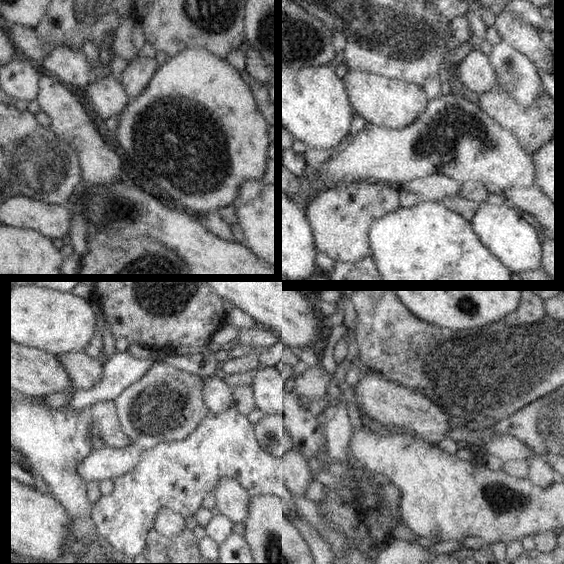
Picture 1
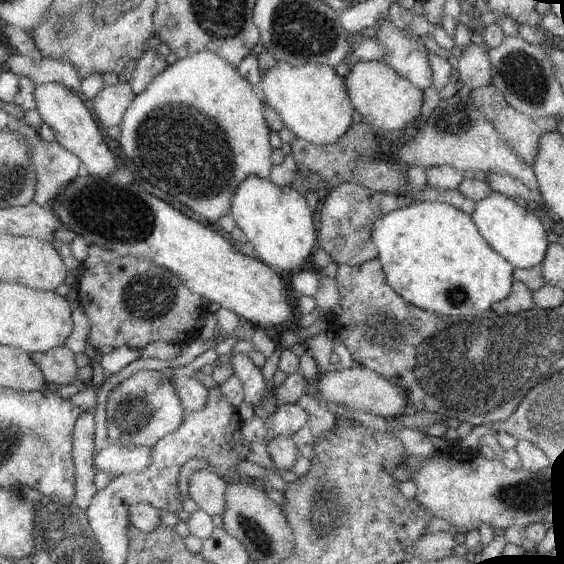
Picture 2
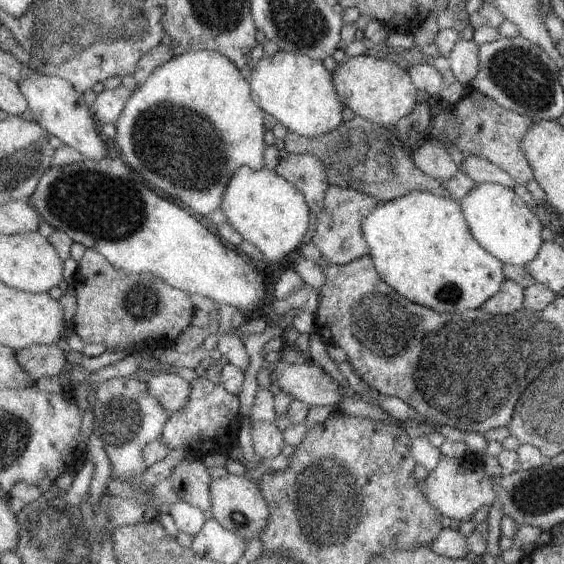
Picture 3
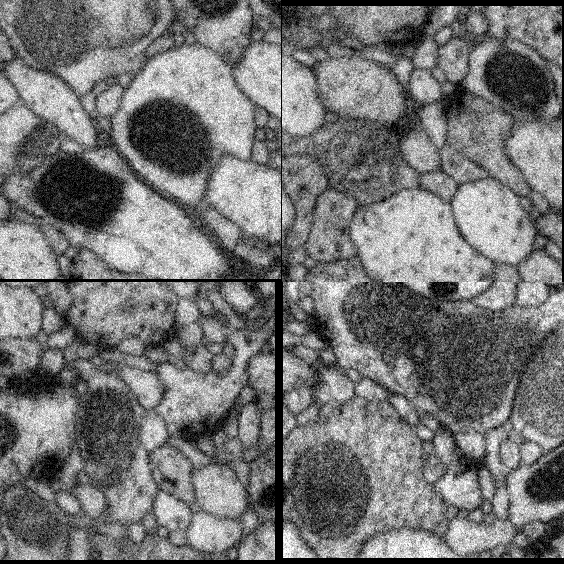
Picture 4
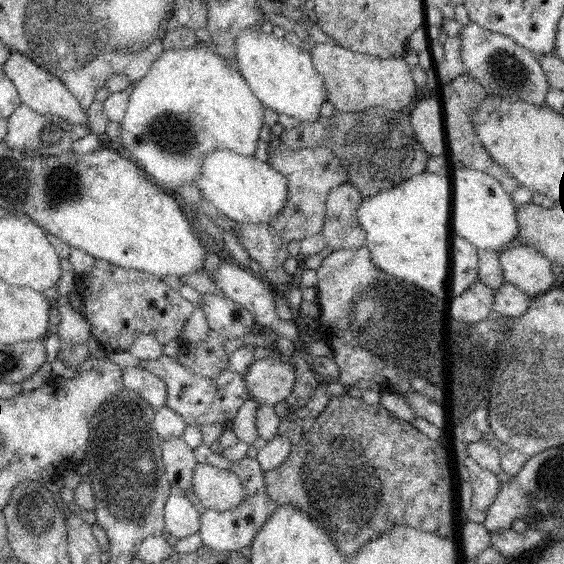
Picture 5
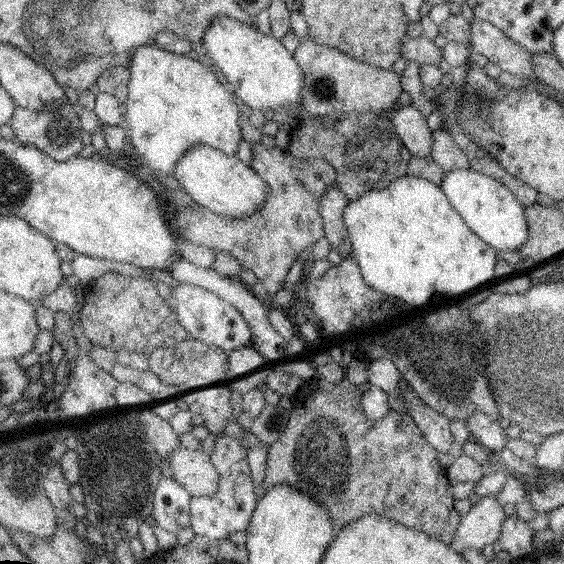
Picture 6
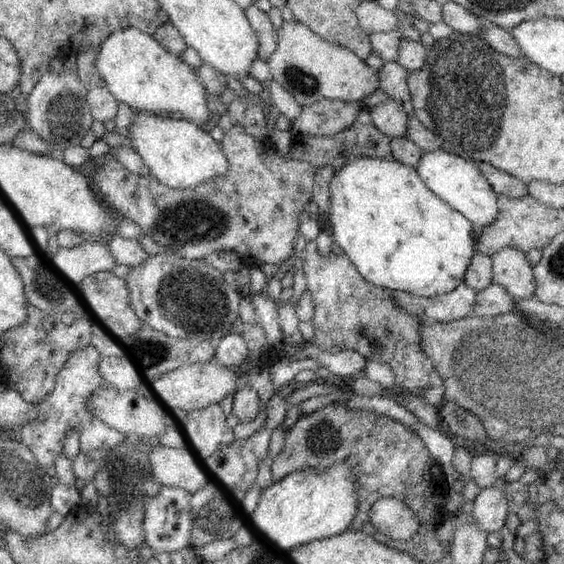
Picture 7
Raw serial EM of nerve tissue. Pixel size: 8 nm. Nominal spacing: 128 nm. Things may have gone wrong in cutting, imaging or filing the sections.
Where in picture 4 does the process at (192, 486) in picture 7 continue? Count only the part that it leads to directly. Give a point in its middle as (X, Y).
(217, 491)

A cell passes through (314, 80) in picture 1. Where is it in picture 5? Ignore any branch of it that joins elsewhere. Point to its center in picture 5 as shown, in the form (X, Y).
(283, 77)

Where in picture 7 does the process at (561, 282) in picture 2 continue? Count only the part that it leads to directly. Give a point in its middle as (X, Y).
(510, 268)

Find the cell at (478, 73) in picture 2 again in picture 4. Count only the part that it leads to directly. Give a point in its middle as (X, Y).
(452, 57)

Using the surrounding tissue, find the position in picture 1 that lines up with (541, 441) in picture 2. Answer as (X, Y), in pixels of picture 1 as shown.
(541, 450)

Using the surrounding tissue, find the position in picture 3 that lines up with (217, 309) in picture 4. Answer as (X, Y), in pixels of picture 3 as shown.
(225, 313)

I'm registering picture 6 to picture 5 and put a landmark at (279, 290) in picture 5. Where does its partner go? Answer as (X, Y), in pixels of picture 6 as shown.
(274, 304)

